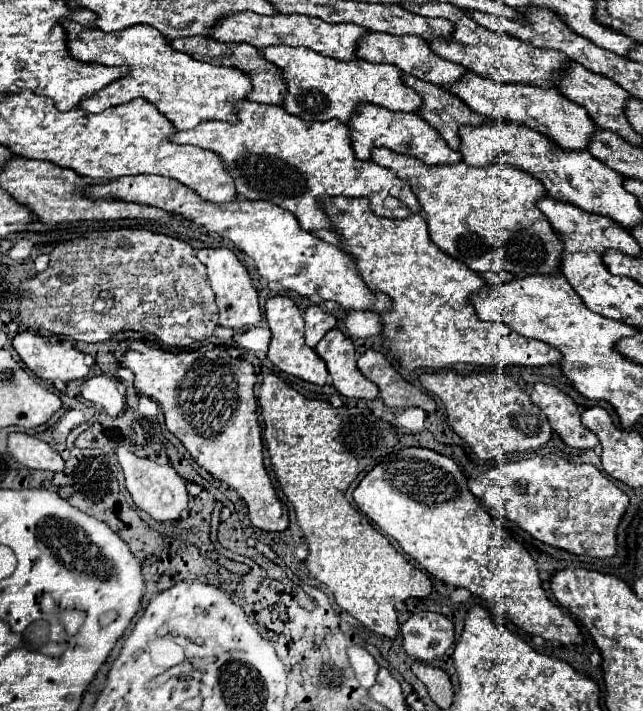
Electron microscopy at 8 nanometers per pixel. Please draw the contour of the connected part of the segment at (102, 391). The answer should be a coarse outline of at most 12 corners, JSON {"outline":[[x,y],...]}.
{"outline":[[105,375],[87,379],[81,395],[93,405],[119,415],[125,395]]}

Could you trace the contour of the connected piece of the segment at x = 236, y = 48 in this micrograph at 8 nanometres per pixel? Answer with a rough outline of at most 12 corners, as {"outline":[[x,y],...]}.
{"outline":[[173,39],[175,51],[249,75],[249,101],[281,105],[281,73],[245,43]]}

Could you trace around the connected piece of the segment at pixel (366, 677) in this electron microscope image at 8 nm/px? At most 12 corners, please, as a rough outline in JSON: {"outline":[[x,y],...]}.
{"outline":[[349,647],[359,683],[369,689],[379,665],[363,647]]}

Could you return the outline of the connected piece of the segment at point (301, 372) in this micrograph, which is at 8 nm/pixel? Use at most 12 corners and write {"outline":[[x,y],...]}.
{"outline":[[291,297],[267,299],[267,359],[283,373],[325,385],[327,367],[305,345]]}

